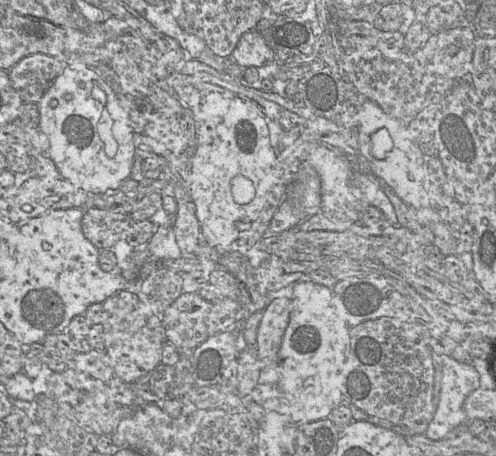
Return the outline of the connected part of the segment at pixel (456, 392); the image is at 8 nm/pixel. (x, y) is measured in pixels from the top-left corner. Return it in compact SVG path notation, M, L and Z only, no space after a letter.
M440 356L441 371L439 401L424 435L431 440L441 440L469 421L464 411L467 396L480 388L478 371L452 357Z

